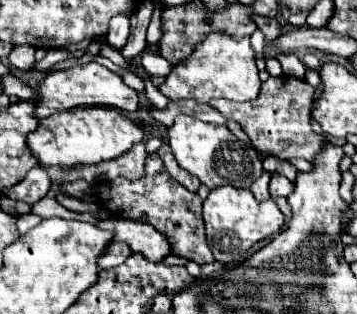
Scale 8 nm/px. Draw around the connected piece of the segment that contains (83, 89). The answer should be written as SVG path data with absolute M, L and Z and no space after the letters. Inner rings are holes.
M90 61L86 65L76 65L70 69L60 69L48 73L38 83L38 97L34 99L34 115L36 119L44 119L46 115L52 115L62 109L72 107L90 107L90 105L104 105L104 107L116 107L122 111L136 111L138 107L138 95L134 89L122 83L120 75L112 73L104 65Z

